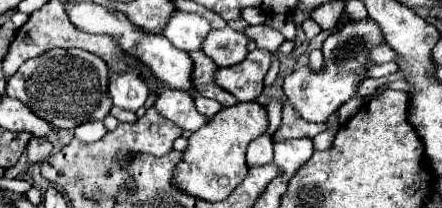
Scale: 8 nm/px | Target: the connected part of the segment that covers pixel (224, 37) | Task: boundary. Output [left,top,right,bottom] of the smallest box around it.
[204,27,248,67]

